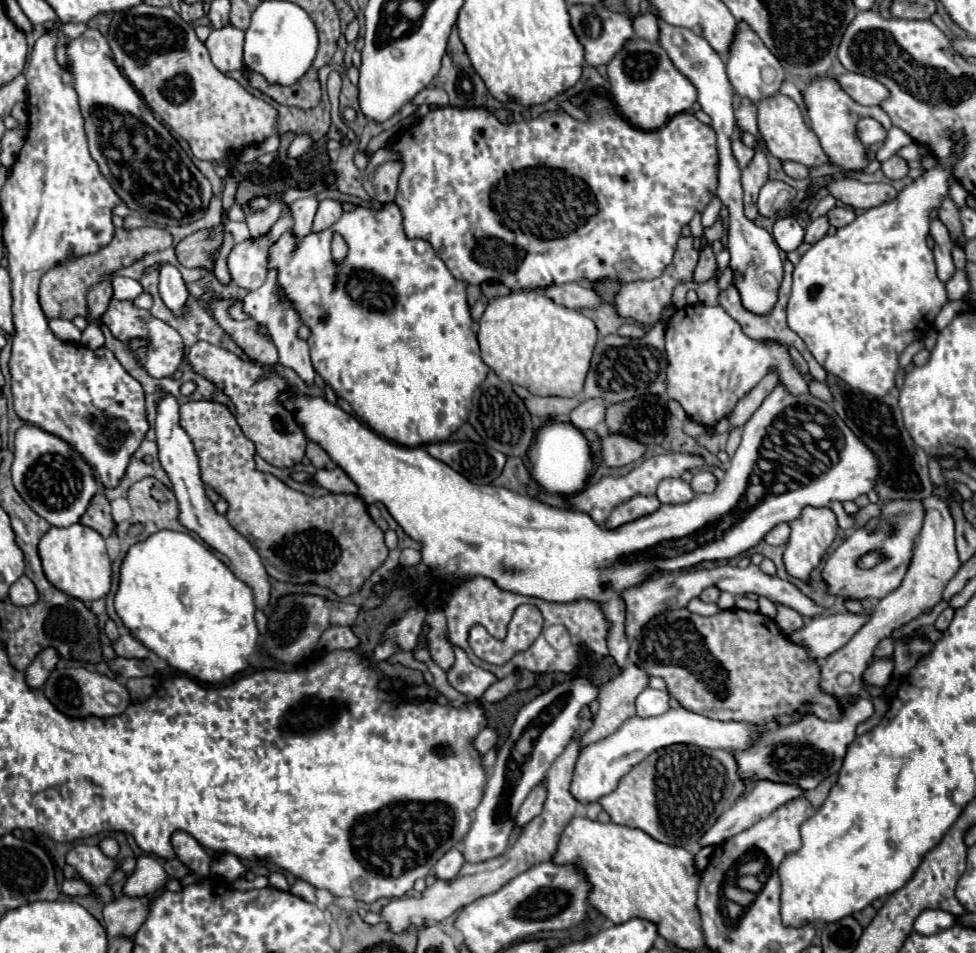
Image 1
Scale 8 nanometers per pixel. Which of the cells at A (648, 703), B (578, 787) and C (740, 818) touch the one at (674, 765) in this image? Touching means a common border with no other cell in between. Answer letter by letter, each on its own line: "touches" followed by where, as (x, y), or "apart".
A: apart
B: touches (658, 749)
C: touches (718, 818)

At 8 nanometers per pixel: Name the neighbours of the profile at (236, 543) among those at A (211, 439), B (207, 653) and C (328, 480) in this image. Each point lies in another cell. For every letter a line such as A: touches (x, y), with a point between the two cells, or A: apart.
A: touches (192, 445)
B: touches (244, 583)
C: apart

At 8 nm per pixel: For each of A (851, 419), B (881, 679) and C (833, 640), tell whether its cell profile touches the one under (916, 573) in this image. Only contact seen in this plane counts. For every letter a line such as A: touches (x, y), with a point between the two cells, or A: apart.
A: touches (929, 495)
B: touches (864, 671)
C: touches (848, 640)

